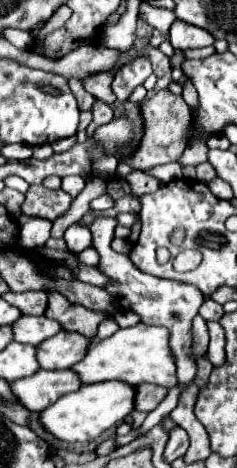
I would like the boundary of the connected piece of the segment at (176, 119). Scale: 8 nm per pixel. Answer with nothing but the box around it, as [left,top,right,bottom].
[127,89,193,171]

